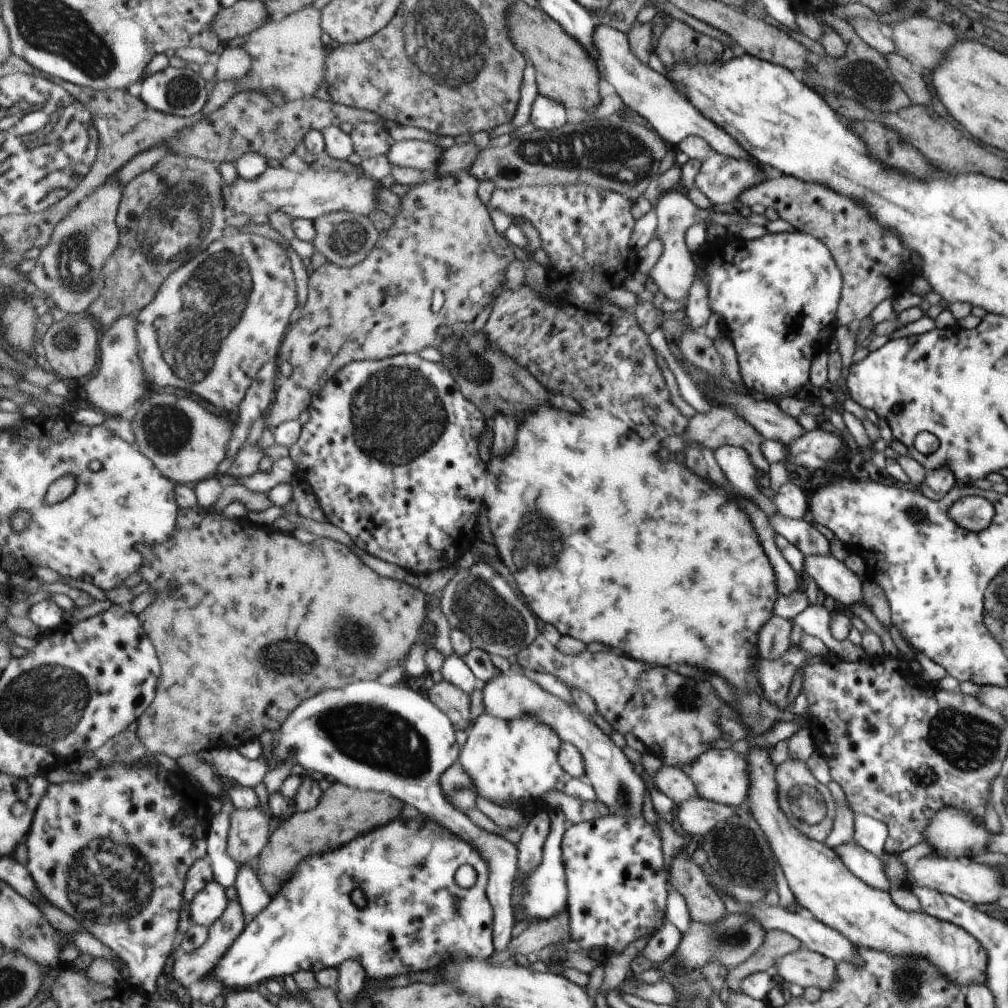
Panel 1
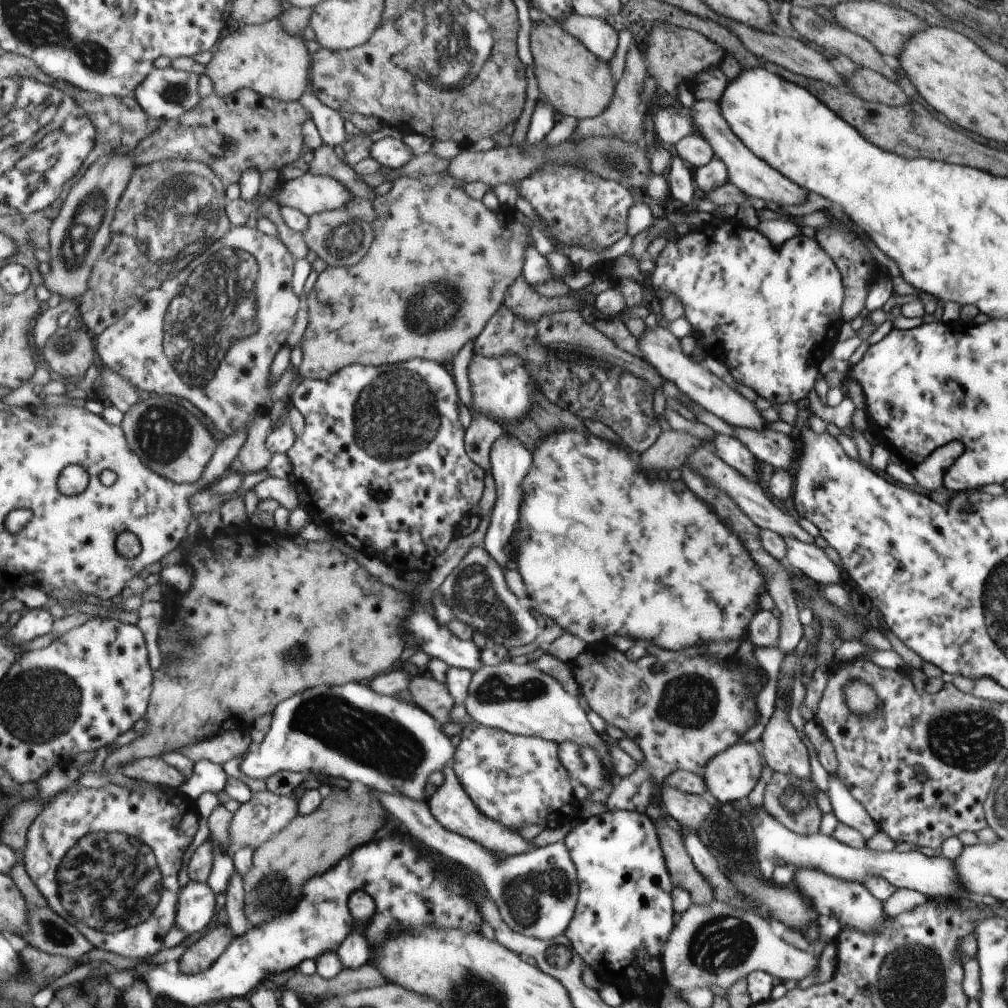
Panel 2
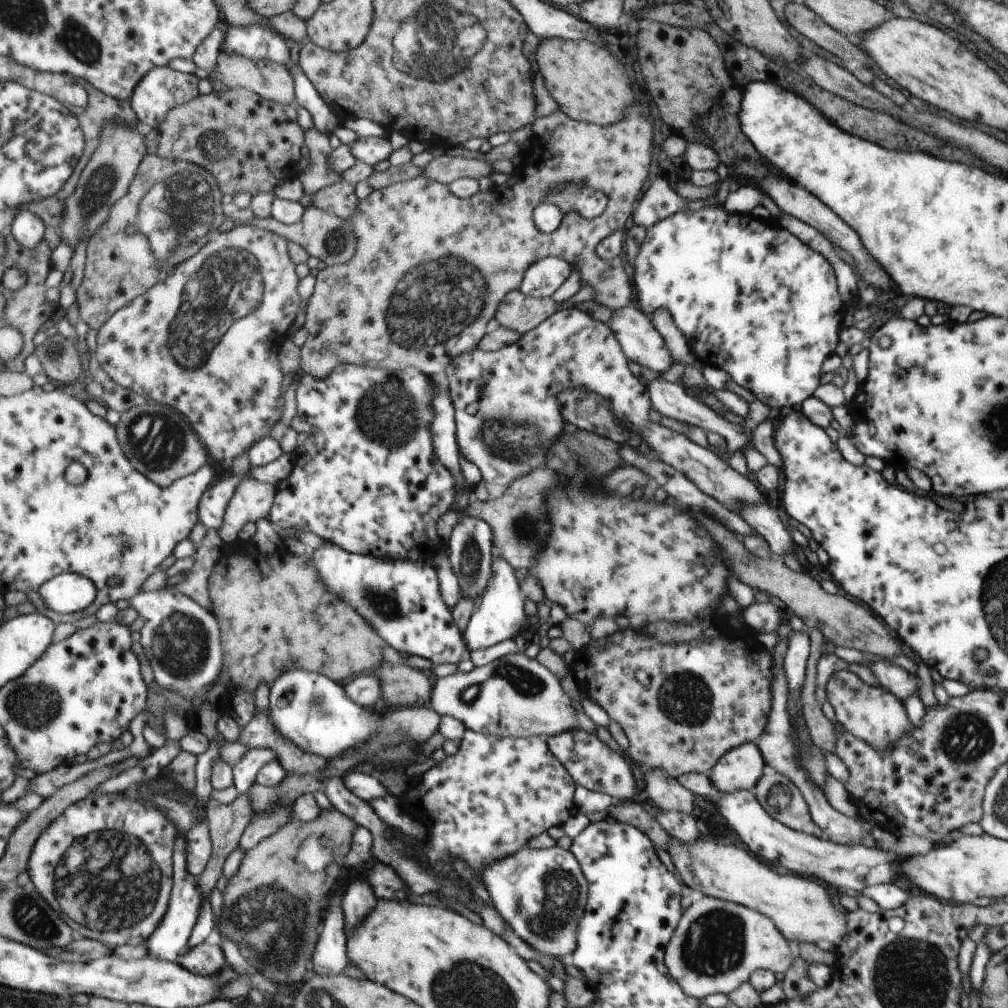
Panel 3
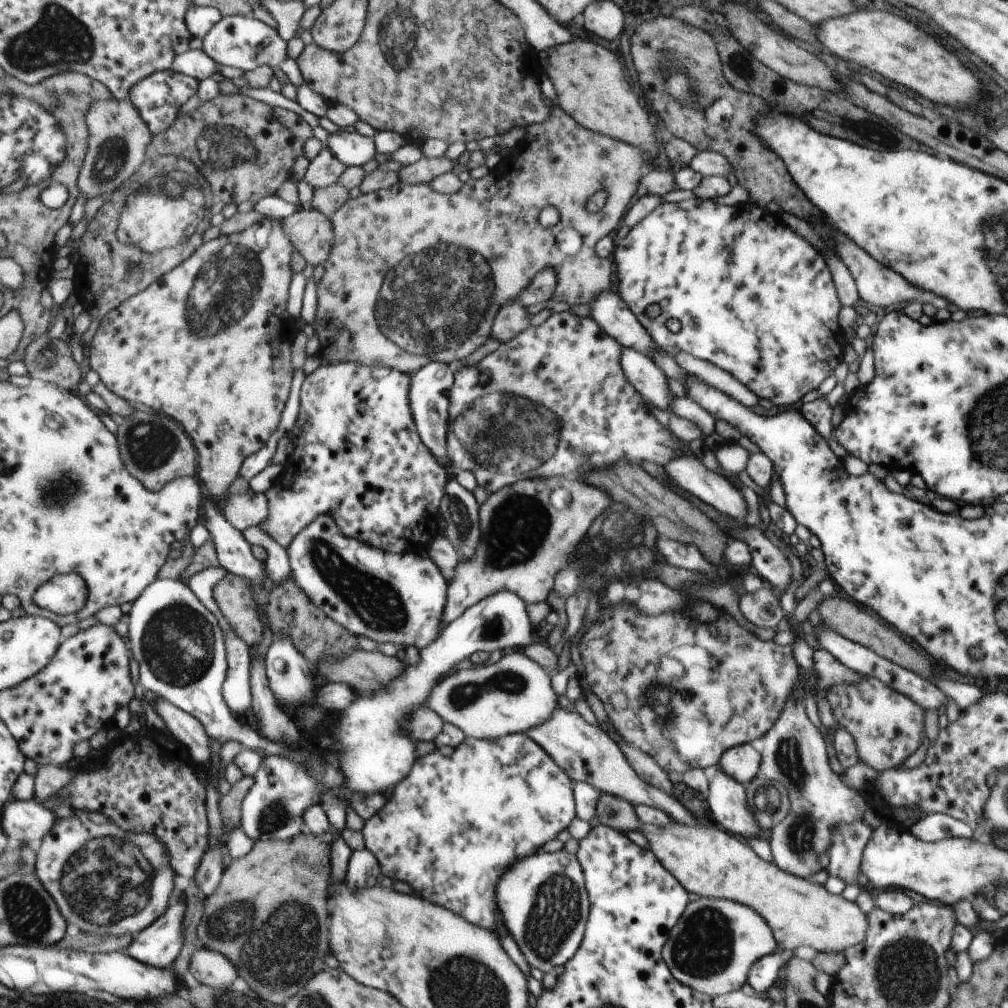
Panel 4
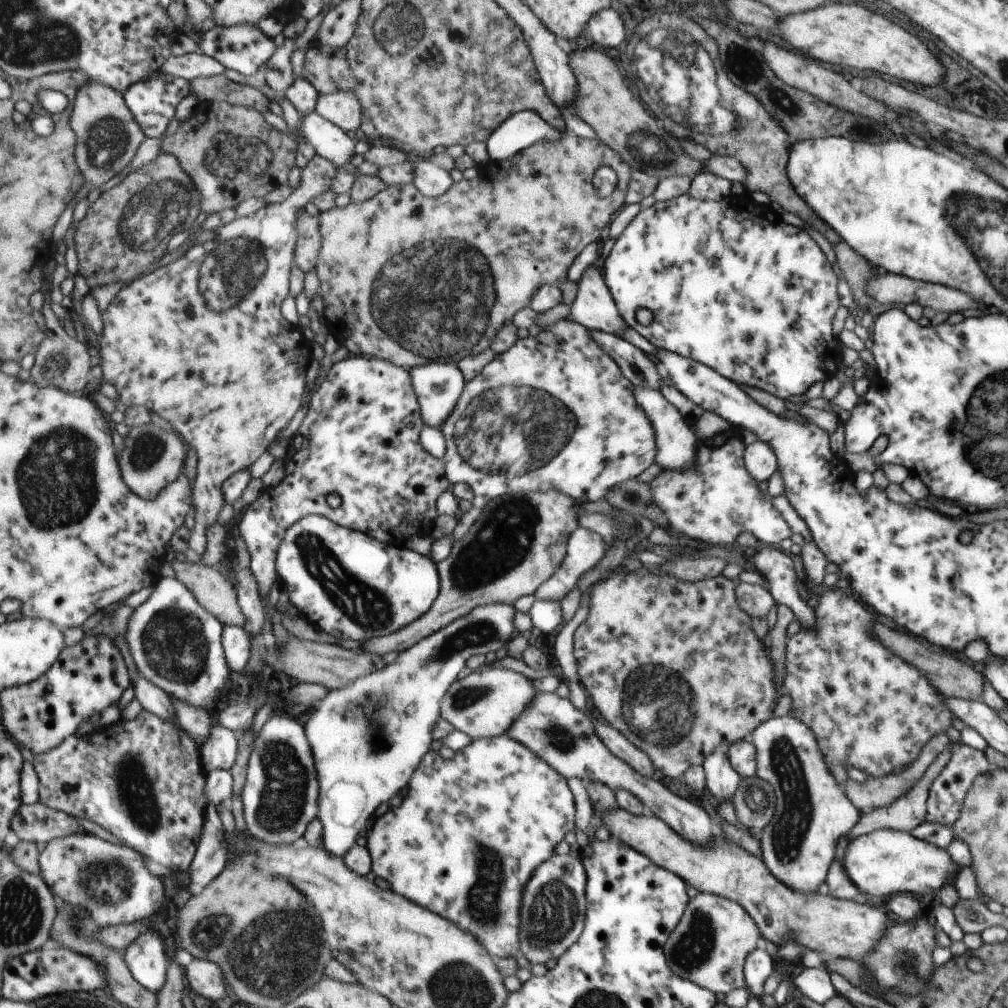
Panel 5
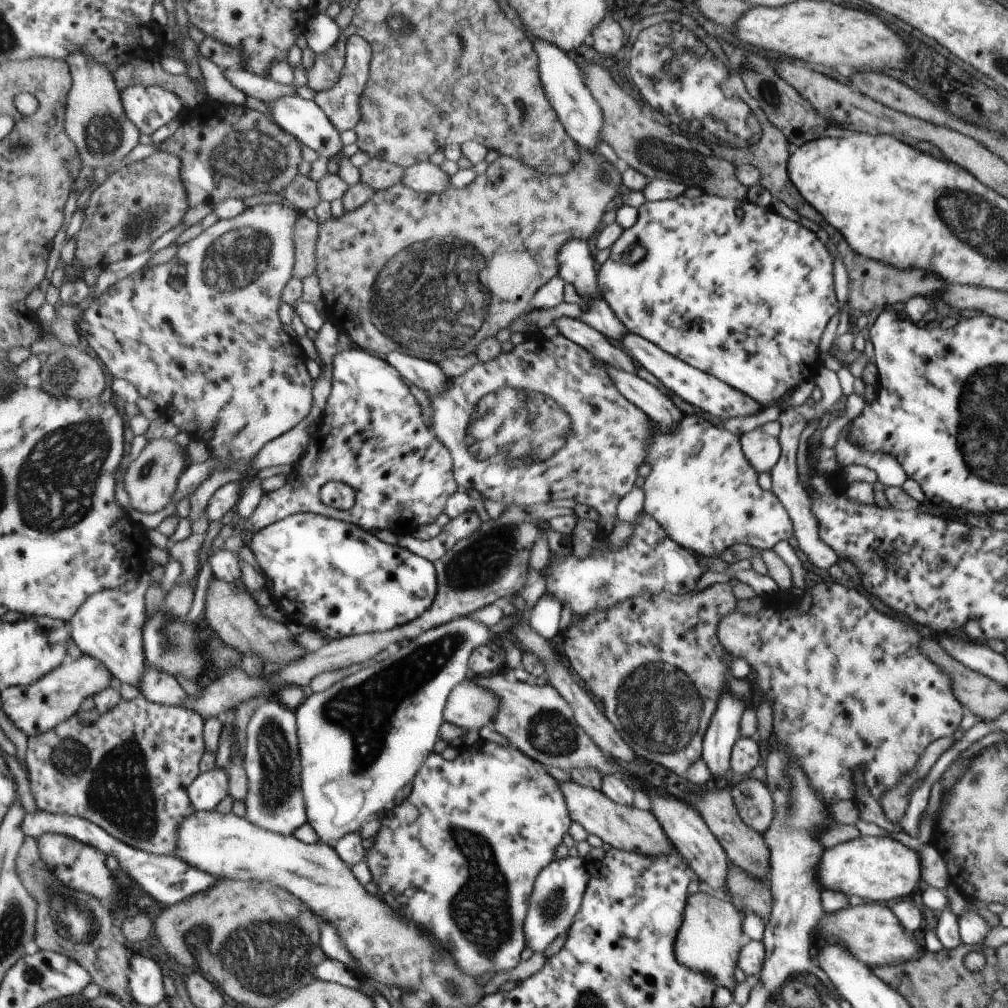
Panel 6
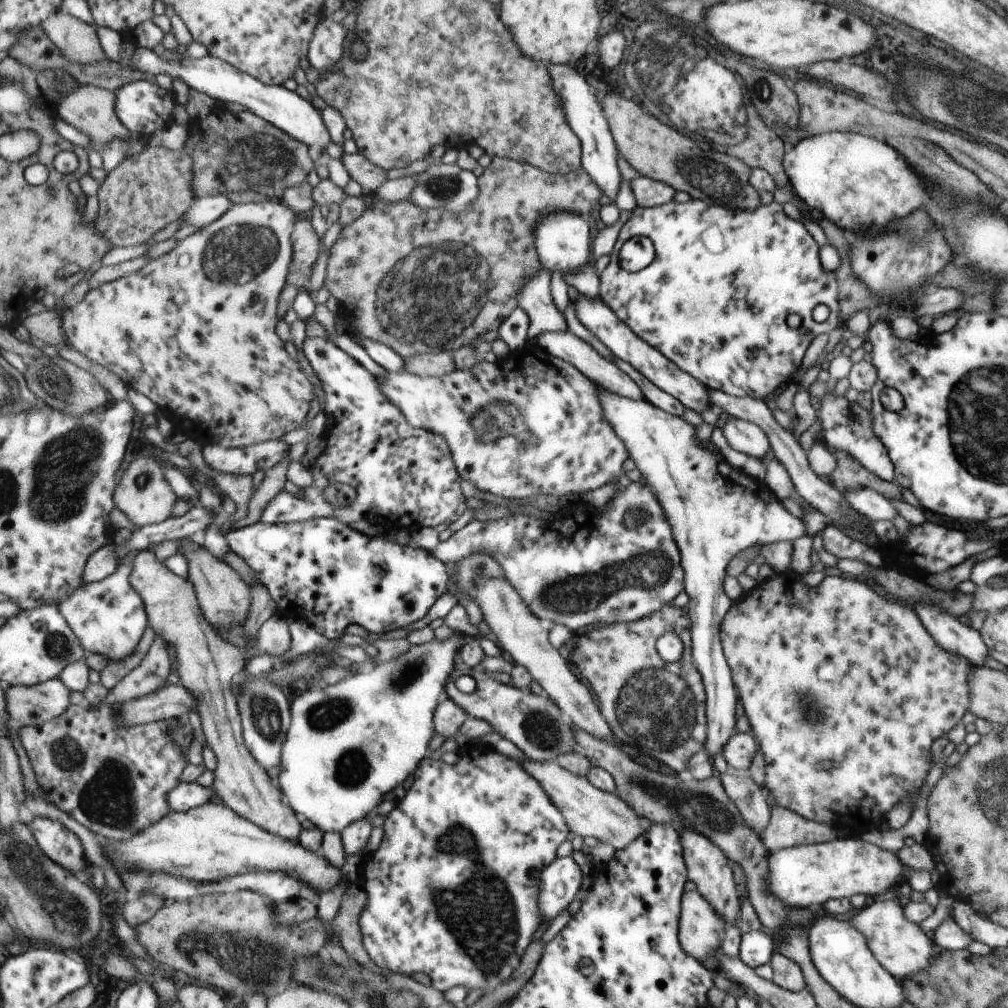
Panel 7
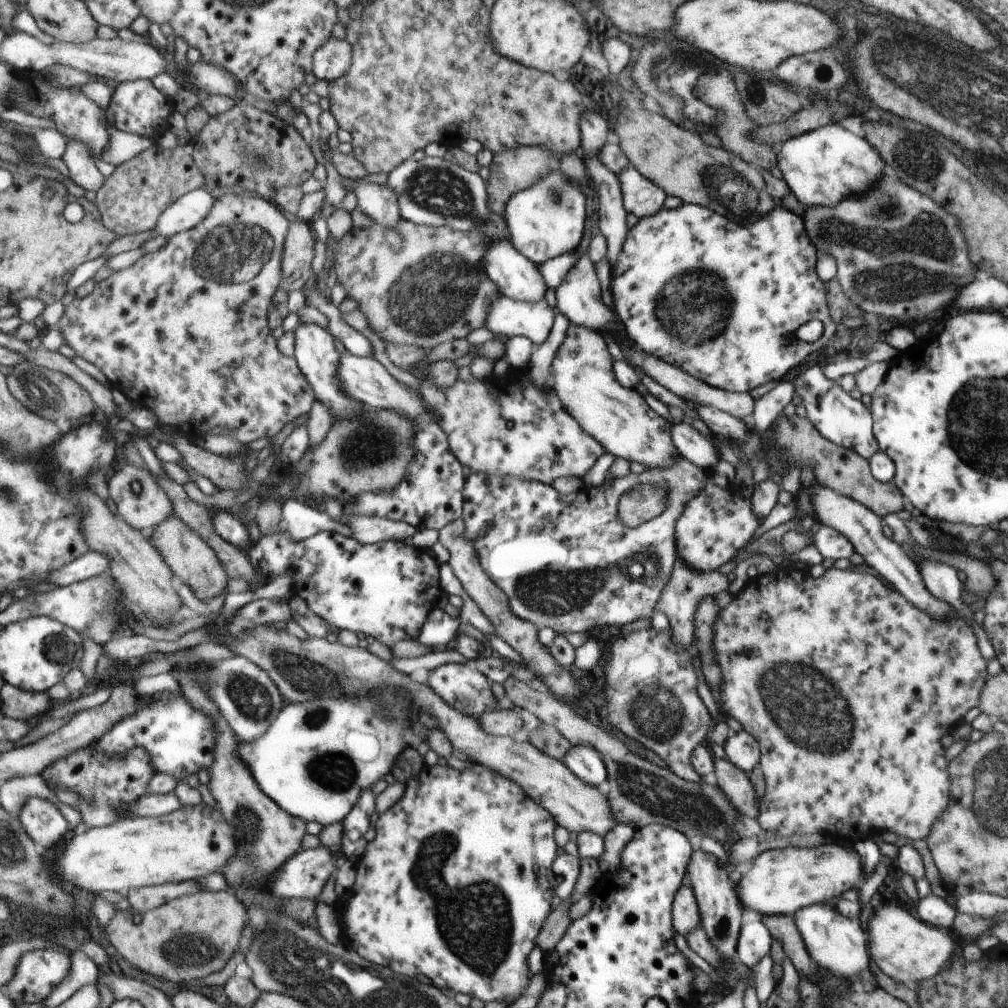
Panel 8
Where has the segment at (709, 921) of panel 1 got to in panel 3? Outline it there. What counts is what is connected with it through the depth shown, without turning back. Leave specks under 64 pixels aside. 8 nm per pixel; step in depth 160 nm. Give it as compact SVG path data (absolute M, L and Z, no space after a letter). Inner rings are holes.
M639 801L614 802L607 812L617 822L630 824L640 830L657 849L665 851L668 848L671 836L639 805Z

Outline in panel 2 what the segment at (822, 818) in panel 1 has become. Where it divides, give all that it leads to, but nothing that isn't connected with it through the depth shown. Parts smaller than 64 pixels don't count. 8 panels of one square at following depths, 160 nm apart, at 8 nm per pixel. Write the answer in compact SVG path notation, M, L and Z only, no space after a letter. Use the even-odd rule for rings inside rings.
M773 771L763 791L762 808L795 834L807 836L819 833L819 821L823 814L816 803L816 787L811 779Z

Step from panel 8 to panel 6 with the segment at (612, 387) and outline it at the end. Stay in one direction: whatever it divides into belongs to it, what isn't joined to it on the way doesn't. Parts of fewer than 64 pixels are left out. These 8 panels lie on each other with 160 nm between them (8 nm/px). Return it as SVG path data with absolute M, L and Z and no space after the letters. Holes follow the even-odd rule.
M685 414L680 420L678 428L673 433L660 433L656 428L656 424L652 422L652 440L648 448L646 449L645 463L650 466L649 474L644 478L642 485L642 491L644 492L644 499L642 502L642 510L647 513L651 518L656 519L660 523L661 527L664 527L665 532L673 542L676 542L679 546L689 550L689 552L703 556L717 556L719 553L727 548L731 548L733 545L749 545L755 549L772 549L779 540L789 540L793 534L793 527L790 518L787 516L787 511L783 508L783 505L776 499L776 496L771 492L763 492L759 486L757 486L757 474L756 470L753 470L752 466L749 466L748 459L741 454L742 448L739 448L739 441L737 436L732 432L729 432L722 426L712 425L707 419L698 417L697 415ZM722 693L716 712L711 718L708 734L704 738L704 750L699 760L708 768L711 782L721 782L731 767L732 746L737 741L737 722L743 712L743 702L730 693Z

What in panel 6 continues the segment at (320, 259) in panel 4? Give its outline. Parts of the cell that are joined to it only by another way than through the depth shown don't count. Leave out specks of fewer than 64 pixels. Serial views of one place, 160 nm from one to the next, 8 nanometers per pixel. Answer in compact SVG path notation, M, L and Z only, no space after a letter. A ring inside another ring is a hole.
M301 215L296 222L296 266L294 277L306 279L316 272L318 267L316 250L320 238L318 221Z

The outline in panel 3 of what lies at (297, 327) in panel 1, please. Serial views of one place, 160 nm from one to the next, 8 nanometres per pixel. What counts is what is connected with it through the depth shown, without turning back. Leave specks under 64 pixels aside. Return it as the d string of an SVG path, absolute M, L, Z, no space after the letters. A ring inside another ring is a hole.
M633 91L633 96L634 96L633 104L629 105L628 109L624 110L622 117L617 122L614 122L613 124L599 126L590 122L574 121L573 119L570 119L568 115L563 114L559 110L556 110L544 117L539 117L538 119L535 119L532 122L532 134L527 140L526 148L523 148L523 150L521 150L521 152L517 154L517 156L520 158L520 163L518 164L517 167L513 166L513 171L511 174L509 174L511 178L508 184L493 186L488 190L488 192L477 191L474 195L471 195L469 198L466 199L459 198L458 196L455 196L453 192L451 192L451 189L449 188L448 184L439 182L437 179L429 178L427 175L421 175L418 176L417 178L408 181L395 183L392 184L391 186L385 187L384 189L379 189L376 191L373 190L373 192L371 192L371 194L369 194L367 198L360 201L360 205L358 206L358 211L351 218L354 234L358 238L358 247L357 247L356 256L353 257L351 261L343 263L342 265L326 266L322 271L320 271L315 276L316 283L315 283L314 291L311 297L309 298L307 309L305 310L305 323L303 324L303 326L308 332L308 337L304 345L302 346L302 357L301 357L301 366L300 366L301 370L303 370L305 374L313 375L315 378L318 379L326 379L333 372L333 369L337 369L341 365L348 365L348 364L356 364L363 366L371 365L372 367L382 368L396 373L400 373L403 369L408 369L409 367L415 367L421 369L426 375L429 376L431 376L431 374L435 376L435 374L441 374L441 372L447 372L449 365L452 364L452 362L455 360L457 356L459 356L459 354L467 351L472 351L483 339L483 336L485 334L485 324L487 324L487 322L489 322L491 318L495 317L495 312L499 308L500 301L503 300L505 296L507 296L508 292L520 288L520 282L524 276L525 269L527 269L529 265L532 265L533 262L537 262L539 259L545 257L559 257L562 258L564 261L567 261L572 269L578 268L579 276L581 279L580 286L583 287L587 285L593 288L593 292L595 293L593 300L598 304L601 304L603 306L606 306L607 308L615 309L615 310L626 307L627 304L629 304L629 300L631 300L631 280L629 279L629 274L625 273L625 270L622 269L621 261L619 260L618 257L615 259L611 259L610 261L599 260L599 258L595 256L594 250L595 247L597 246L597 243L601 242L602 238L609 236L612 232L615 232L616 230L621 231L621 228L625 226L625 222L627 222L627 218L629 218L629 216L631 216L631 212L633 212L633 206L635 206L635 200L637 200L637 196L639 196L639 190L641 190L641 186L643 186L643 182L645 182L645 178L647 178L647 166L649 166L649 160L651 160L651 158L649 158L649 148L651 148L651 122L647 120L647 118L649 118L649 109L647 109L647 103L645 102L645 97L643 97L643 95L639 91ZM563 183L577 183L578 186L579 185L586 186L592 188L593 190L598 190L605 193L609 198L607 208L604 210L603 213L600 214L599 217L595 217L592 219L583 218L576 212L570 211L569 213L564 214L562 216L560 225L551 234L543 234L542 232L539 232L539 230L535 228L535 223L533 222L532 219L532 210L542 202L542 198L548 193L549 189L556 187L557 185L562 185ZM443 258L445 258L445 260L443 260ZM449 258L453 258L453 260L449 260ZM435 260L441 260L441 262L435 262ZM429 262L433 262L433 264L429 264ZM419 264L429 264L429 266L421 266L421 270L413 270L413 268L417 268ZM411 270L413 270L413 274L409 274L409 278L405 278L405 274L407 274L407 272L411 272ZM403 278L405 278L405 280L403 280ZM401 280L403 280L403 282L401 282ZM399 282L401 282L401 286L399 286ZM395 292L397 292L397 294L395 294ZM435 344L439 344L439 346L435 346ZM407 346L409 346L409 348L407 348ZM427 346L433 346L433 348L427 348ZM411 348L413 348L413 350L411 350ZM415 350L417 350L417 352L415 352ZM429 352L431 352L431 354L429 354Z

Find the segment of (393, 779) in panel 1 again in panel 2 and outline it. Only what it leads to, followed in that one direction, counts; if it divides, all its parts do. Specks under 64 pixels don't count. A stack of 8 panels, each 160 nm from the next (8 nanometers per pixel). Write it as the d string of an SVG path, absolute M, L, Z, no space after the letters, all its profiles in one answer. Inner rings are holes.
M353 681L337 686L321 685L320 687L313 687L312 689L306 690L304 693L296 694L290 699L284 700L276 708L276 712L272 715L270 729L265 738L259 744L254 744L252 746L250 752L242 758L239 769L243 776L255 778L255 780L257 780L257 778L266 780L275 773L280 773L281 771L323 773L330 777L343 778L348 782L361 782L365 786L368 786L370 790L379 793L406 796L416 801L427 802L428 804L431 796L429 798L425 796L425 794L427 794L427 788L425 788L425 786L427 786L427 782L429 782L429 776L437 771L442 771L454 760L451 737L443 732L441 725L439 726L437 722L438 720L432 714L429 714L429 711L426 711L422 706L414 703L413 700L405 702L405 700L401 700L401 698L396 698L396 696L387 696L386 694L378 693L371 688L369 683L358 683L357 681Z

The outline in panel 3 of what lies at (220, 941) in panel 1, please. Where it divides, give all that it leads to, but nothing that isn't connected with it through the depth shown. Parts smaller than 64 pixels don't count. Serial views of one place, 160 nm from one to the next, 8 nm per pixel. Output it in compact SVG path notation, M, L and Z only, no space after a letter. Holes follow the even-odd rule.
M203 942L185 951L181 964L194 973L212 975L227 968L227 958L221 946Z

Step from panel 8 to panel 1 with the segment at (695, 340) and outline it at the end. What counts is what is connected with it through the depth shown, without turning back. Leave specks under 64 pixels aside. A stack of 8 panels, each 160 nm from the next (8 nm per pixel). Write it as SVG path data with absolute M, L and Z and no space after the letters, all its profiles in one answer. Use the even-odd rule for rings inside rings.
M801 231L768 233L758 239L729 237L726 233L719 240L709 241L708 247L702 253L702 260L696 266L695 278L699 277L708 284L708 301L710 302L710 312L718 314L722 318L720 332L729 336L731 340L738 364L738 373L741 383L749 390L759 392L768 400L769 394L775 396L791 396L795 394L801 386L807 384L807 372L809 372L809 362L811 356L815 356L817 352L827 352L827 344L833 336L833 318L835 318L835 306L837 306L837 298L839 298L839 288L841 288L841 276L839 270L835 266L834 260L831 258L827 247L820 239L813 238L813 235L802 233Z

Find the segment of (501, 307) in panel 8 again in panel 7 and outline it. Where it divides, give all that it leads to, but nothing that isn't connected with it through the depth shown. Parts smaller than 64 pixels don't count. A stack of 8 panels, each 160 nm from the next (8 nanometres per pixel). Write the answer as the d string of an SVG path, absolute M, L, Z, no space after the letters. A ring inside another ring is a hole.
M563 330L560 332L539 332L534 338L534 343L555 358L571 364L576 370L581 371L581 374L584 374L589 380L592 380L596 386L601 386L601 388L605 388L605 390L609 390L609 392L613 392L613 394L619 394L624 398L644 400L641 390L637 388L635 382L633 382L627 374L620 372L615 364L599 356L591 346L577 338L577 336Z

